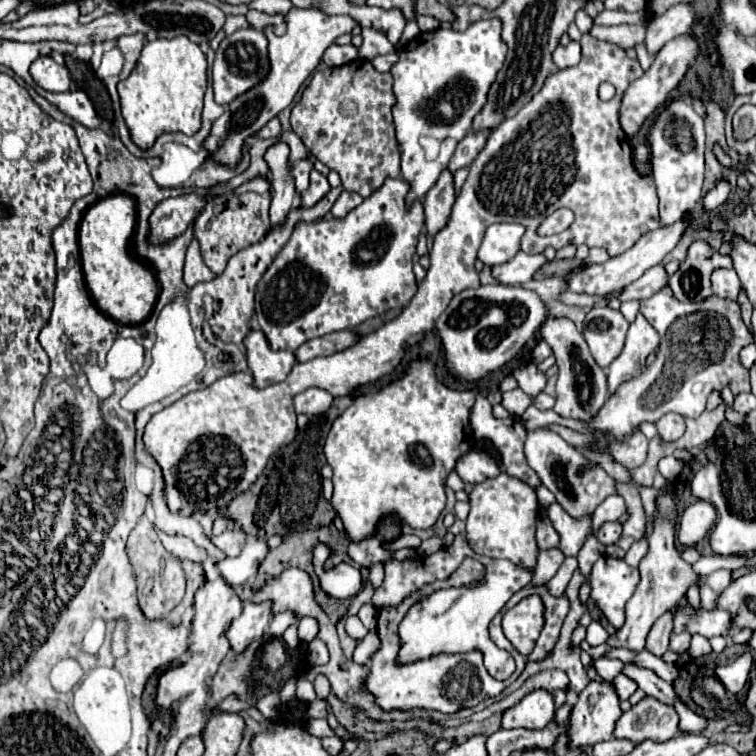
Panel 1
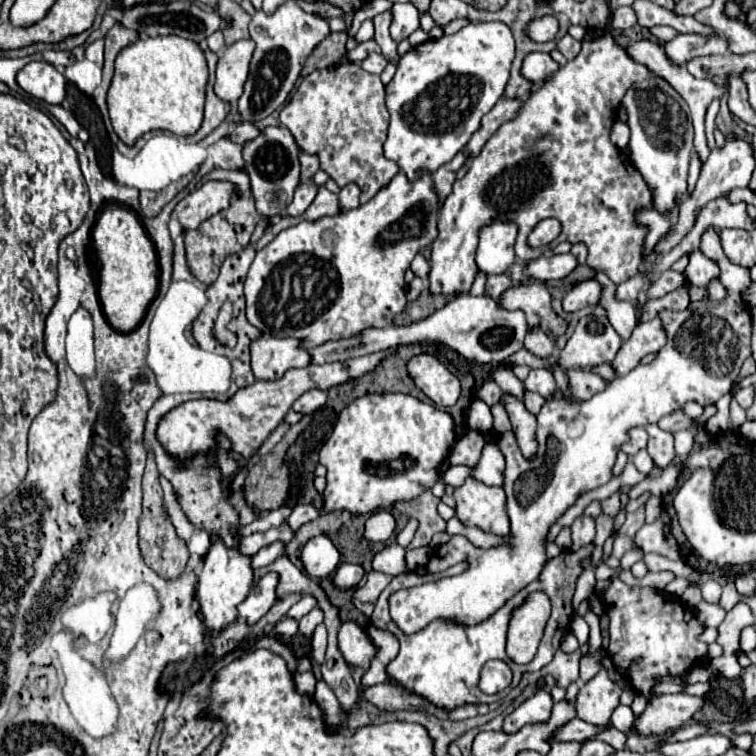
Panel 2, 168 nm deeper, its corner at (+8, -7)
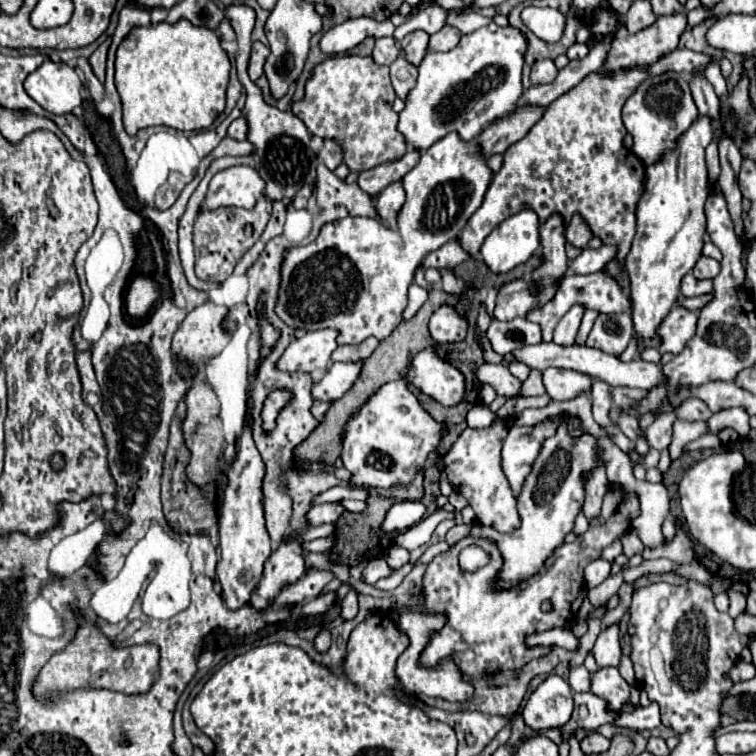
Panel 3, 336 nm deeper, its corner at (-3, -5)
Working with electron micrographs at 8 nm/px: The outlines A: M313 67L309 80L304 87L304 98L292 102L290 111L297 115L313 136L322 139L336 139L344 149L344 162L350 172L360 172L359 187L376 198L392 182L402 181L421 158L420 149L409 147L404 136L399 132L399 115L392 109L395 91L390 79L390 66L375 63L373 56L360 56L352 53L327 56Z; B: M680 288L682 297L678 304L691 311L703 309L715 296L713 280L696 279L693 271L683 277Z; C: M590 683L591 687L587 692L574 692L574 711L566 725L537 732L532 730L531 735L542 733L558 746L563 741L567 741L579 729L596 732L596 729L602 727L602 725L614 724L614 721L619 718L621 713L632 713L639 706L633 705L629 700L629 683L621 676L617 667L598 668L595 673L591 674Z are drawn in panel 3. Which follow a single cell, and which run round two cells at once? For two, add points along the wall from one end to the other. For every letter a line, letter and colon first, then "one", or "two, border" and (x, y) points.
A: two, border (408, 146), (396, 159), (360, 172)
B: two, border (713, 292), (706, 292), (698, 296), (682, 297)
C: two, border (589, 690), (601, 696), (606, 701), (607, 706), (613, 710), (616, 710), (628, 700)

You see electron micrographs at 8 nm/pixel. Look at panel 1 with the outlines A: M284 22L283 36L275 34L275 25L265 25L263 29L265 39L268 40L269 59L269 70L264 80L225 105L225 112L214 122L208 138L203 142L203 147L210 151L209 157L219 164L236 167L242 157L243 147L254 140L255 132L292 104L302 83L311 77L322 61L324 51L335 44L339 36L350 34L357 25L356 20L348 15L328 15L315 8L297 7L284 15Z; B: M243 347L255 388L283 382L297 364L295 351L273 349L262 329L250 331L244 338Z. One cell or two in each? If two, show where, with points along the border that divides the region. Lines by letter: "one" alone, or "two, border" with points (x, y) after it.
A: one
B: one

